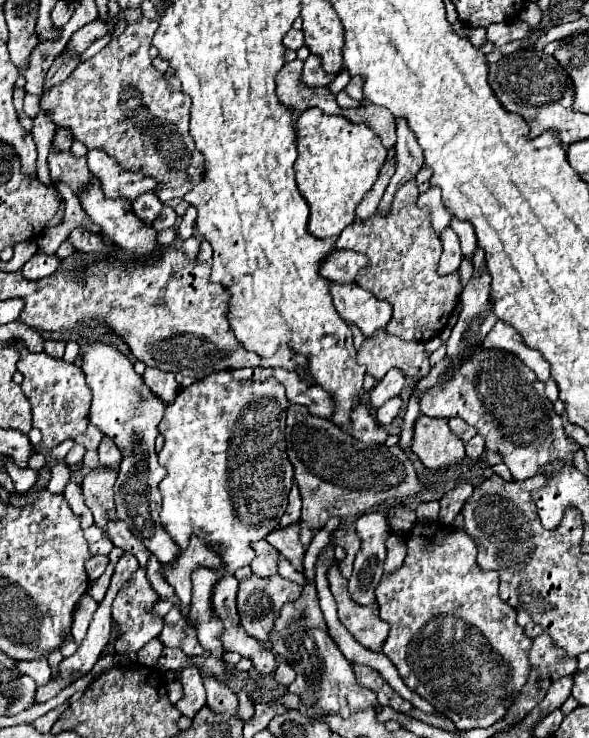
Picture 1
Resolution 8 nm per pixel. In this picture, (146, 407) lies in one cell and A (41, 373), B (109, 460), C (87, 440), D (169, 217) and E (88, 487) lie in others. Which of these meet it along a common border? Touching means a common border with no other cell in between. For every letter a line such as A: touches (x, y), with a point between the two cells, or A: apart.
A: touches (90, 393)
B: touches (117, 448)
C: touches (96, 427)
D: apart
E: touches (114, 494)

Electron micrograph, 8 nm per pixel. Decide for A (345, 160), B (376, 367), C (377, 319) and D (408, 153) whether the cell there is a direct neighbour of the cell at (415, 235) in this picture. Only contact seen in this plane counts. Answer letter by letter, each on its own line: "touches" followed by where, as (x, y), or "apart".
A: touches (345, 227)
B: touches (402, 338)
C: touches (379, 298)
D: touches (393, 195)

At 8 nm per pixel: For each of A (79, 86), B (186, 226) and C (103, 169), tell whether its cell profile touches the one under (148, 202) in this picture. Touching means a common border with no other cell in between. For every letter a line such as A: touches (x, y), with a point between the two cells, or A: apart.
A: touches (158, 196)
B: apart
C: touches (141, 194)

